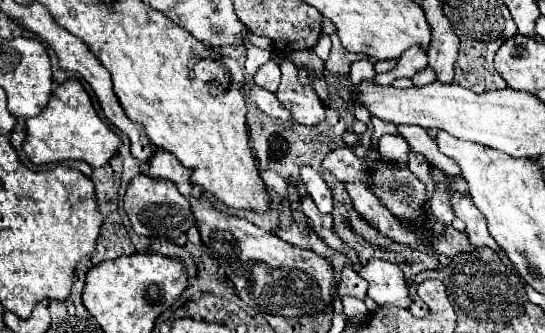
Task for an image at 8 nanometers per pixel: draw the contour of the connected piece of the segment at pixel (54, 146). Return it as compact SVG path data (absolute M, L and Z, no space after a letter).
M68 79L52 93L48 107L38 115L26 121L28 137L24 143L24 151L28 159L36 165L56 163L56 161L86 161L90 167L102 167L110 161L110 157L122 145L122 139L110 131L110 127L98 117L92 107L90 95L82 87L78 79Z

